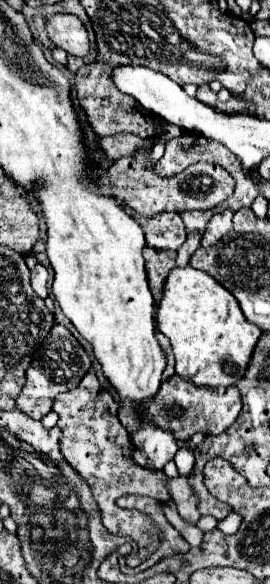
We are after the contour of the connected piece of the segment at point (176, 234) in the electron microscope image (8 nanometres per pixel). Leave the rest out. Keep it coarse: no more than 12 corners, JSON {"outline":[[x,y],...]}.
{"outline":[[123,203],[141,225],[145,243],[179,249],[185,241],[179,213],[145,217]]}

